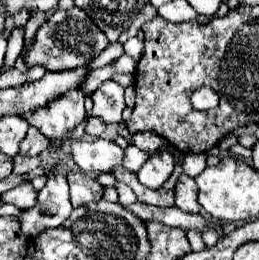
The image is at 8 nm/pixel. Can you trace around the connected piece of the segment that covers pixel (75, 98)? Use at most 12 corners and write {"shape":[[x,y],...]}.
{"shape":[[71,89],[23,115],[59,139],[85,121],[83,91]]}

